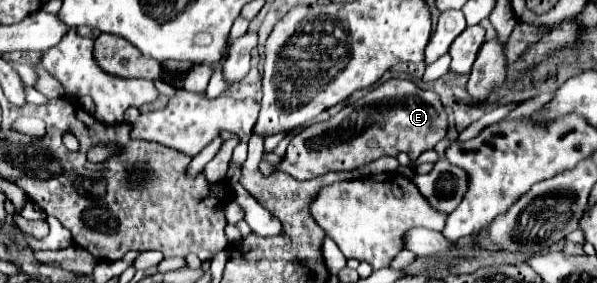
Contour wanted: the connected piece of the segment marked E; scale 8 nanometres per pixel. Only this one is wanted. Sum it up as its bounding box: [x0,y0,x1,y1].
[260,78,448,180]

